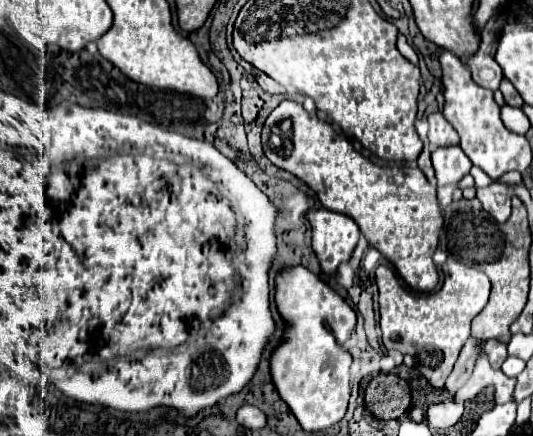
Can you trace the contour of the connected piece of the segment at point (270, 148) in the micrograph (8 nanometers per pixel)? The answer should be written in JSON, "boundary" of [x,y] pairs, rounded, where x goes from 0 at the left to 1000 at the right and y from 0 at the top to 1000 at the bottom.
{"boundary":[[[529,229],[499,271],[492,335],[503,367],[574,417],[597,445],[608,477],[657,500],[668,495],[664,509],[675,505],[675,537],[743,610],[750,638],[773,665],[807,670],[818,661],[822,624],[811,606],[811,583],[822,564],[833,505],[818,459],[818,431],[788,385],[713,381],[698,372],[664,344],[642,307],[630,307],[619,284],[548,229]]]}

